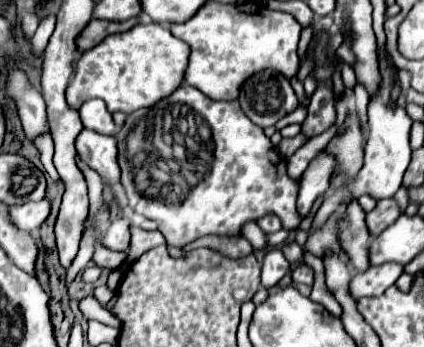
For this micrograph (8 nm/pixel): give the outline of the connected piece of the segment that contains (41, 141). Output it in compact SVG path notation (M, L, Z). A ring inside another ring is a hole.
M51 134L42 135L33 141L35 147L40 152L40 160L45 171L54 180L60 180L60 176L54 167L52 158L54 154L54 143Z

